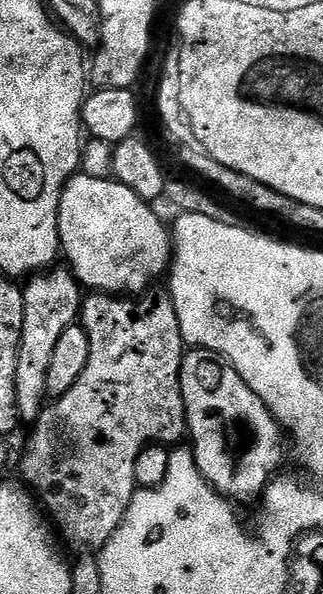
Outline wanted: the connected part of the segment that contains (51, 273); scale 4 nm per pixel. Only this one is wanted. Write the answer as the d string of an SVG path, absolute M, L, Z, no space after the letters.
M48 268L28 277L22 287L23 323L21 348L17 352L17 408L20 419L27 424L34 424L45 408L46 402L43 401L48 401L49 364L53 361L57 339L65 333L65 328L76 325L81 314L79 279L70 269L55 269Z

